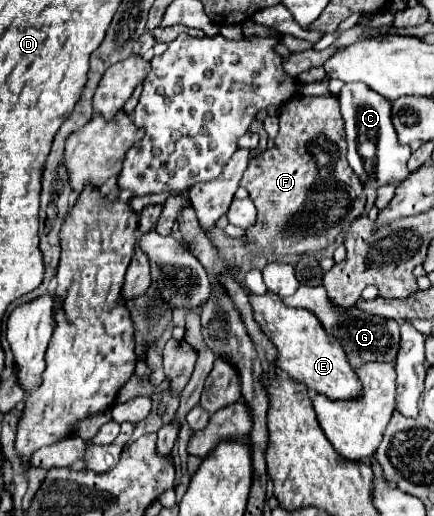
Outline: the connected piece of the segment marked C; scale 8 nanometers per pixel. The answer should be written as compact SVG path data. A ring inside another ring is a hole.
M347 83L339 91L339 103L349 145L347 161L361 183L373 189L379 189L387 183L401 183L409 175L407 161L411 149L397 141L397 133L391 123L391 101L381 97L379 93L373 93L373 89L369 89L367 85Z

